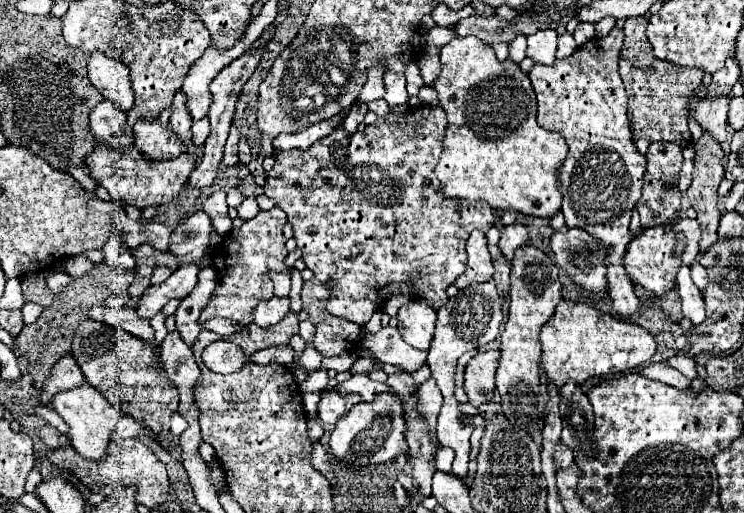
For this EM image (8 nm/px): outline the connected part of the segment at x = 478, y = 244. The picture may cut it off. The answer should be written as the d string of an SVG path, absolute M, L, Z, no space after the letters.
M474 231L468 237L466 251L468 251L468 269L466 269L466 273L462 273L456 279L454 285L458 289L464 289L464 287L468 287L472 283L490 281L492 279L492 273L494 273L494 265L492 265L490 253L488 253L486 235L482 231Z

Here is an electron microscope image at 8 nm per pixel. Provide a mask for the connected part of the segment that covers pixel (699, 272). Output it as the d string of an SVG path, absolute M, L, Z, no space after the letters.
M698 261L692 263L690 273L692 273L692 281L694 281L700 289L706 289L706 285L708 285L708 275L706 275L706 269L704 269Z

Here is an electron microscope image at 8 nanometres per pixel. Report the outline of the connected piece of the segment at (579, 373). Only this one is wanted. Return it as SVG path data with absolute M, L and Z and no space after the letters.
M564 301L558 303L554 315L540 331L542 367L546 377L562 387L566 381L584 383L596 375L616 375L636 369L650 361L656 351L656 341L648 329L628 321L616 319L610 313L602 313L586 303Z

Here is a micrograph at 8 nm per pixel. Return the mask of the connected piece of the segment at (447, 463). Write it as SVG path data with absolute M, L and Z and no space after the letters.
M440 447L440 449L438 449L438 455L436 455L436 469L438 469L438 471L452 473L452 471L450 471L452 459L454 459L454 451L450 451L448 447Z

